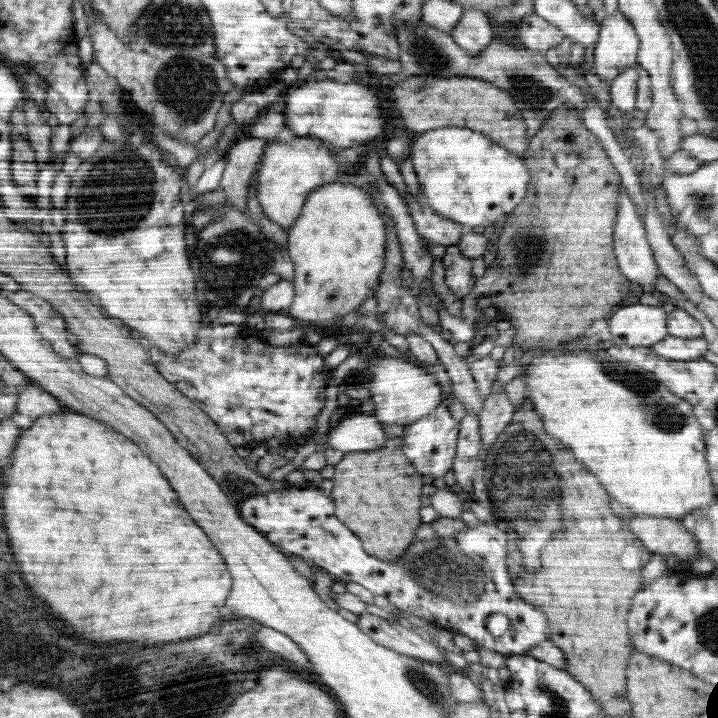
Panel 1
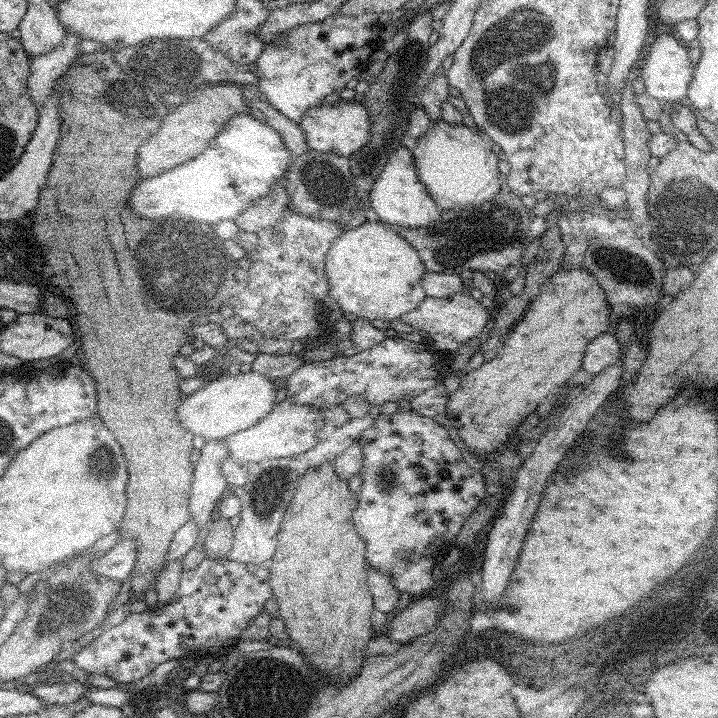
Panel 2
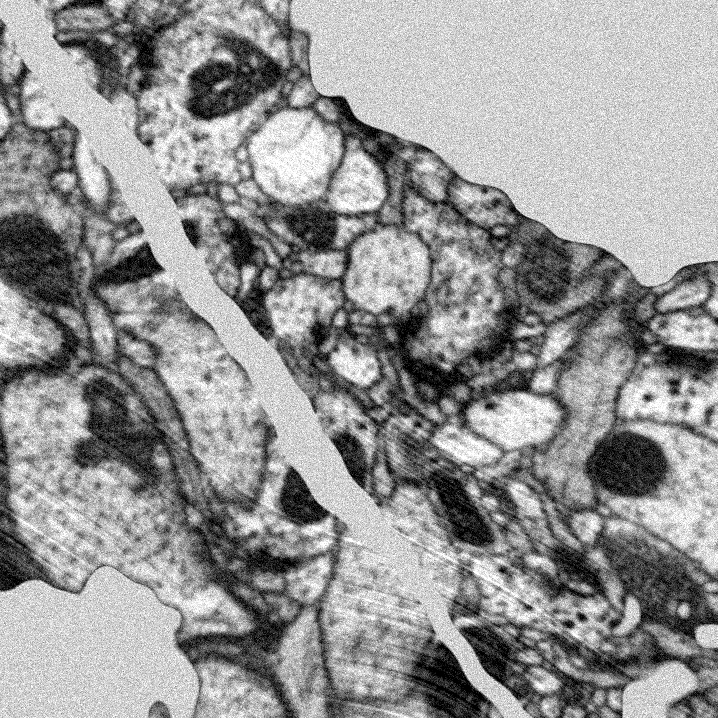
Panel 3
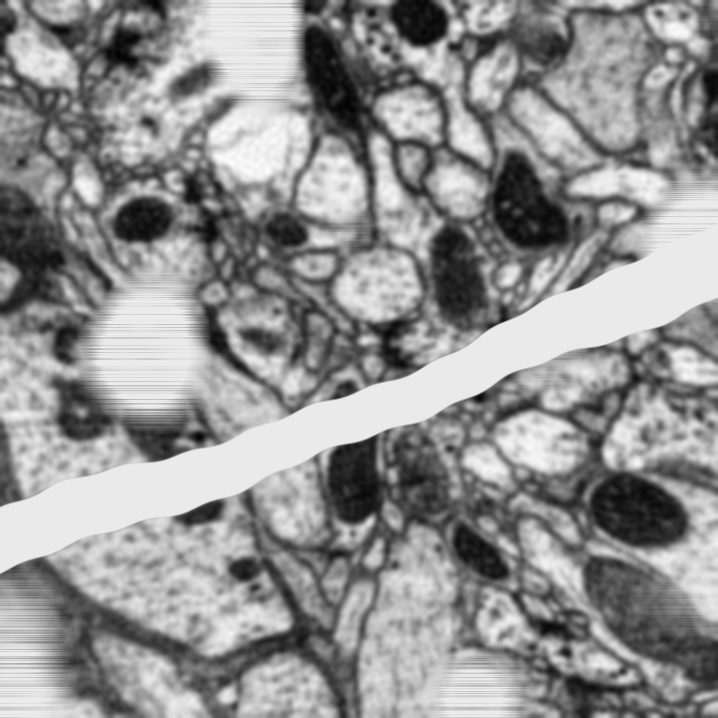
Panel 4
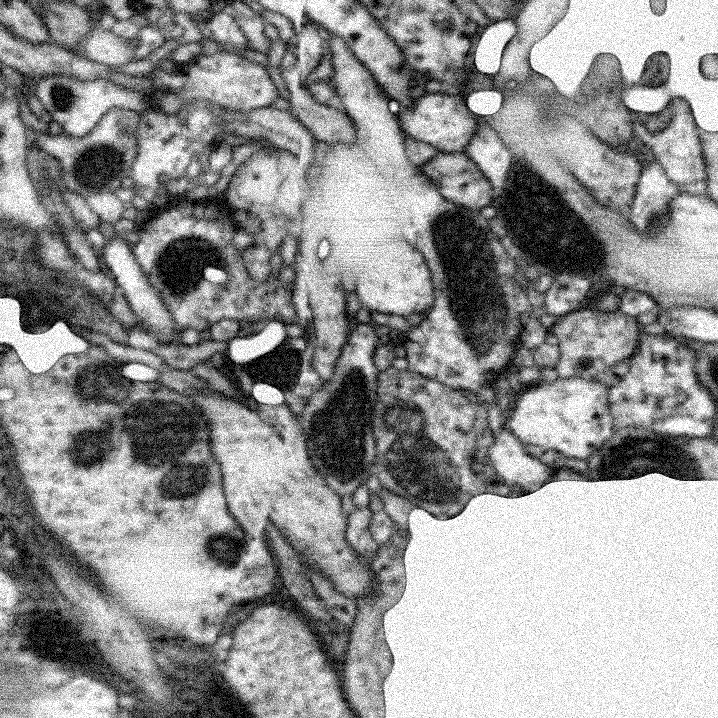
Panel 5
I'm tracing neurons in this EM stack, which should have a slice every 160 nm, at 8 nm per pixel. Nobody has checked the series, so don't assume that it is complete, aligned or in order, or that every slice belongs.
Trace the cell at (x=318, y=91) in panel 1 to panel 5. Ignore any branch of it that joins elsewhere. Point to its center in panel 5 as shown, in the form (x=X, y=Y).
(x=447, y=122)

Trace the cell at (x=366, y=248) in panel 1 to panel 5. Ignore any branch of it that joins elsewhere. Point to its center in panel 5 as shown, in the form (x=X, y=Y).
(x=394, y=279)

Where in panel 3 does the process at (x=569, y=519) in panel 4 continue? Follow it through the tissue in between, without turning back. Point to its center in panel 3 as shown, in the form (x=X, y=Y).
(x=587, y=525)

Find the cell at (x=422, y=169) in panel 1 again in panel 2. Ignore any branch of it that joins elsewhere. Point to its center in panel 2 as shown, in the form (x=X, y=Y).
(x=237, y=168)

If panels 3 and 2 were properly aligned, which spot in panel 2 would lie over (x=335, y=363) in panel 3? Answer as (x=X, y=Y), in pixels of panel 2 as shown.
(x=408, y=367)

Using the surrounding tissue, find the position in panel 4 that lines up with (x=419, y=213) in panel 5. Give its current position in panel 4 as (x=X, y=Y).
(x=414, y=226)

